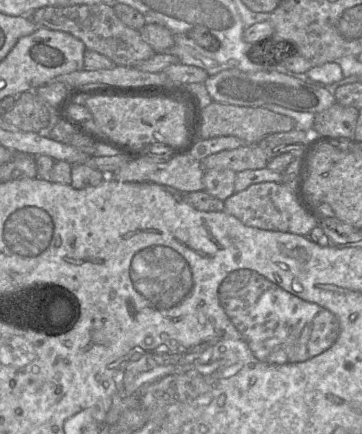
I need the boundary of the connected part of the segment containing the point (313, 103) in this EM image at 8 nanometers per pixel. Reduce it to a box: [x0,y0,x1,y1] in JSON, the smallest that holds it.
[204,68,336,114]

